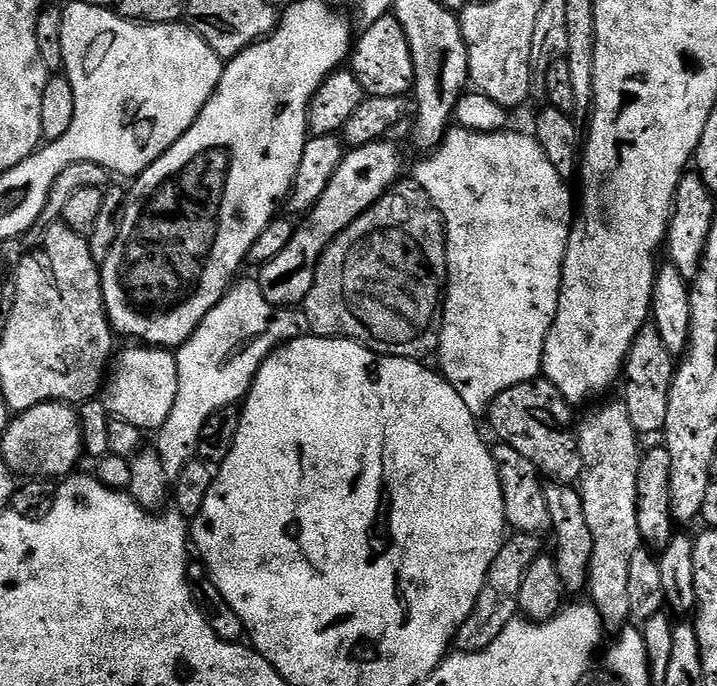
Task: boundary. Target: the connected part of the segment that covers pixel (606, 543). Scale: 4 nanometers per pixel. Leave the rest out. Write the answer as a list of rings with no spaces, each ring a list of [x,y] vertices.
[[[616,398],[612,400],[609,404],[604,404],[601,408],[596,408],[584,421],[579,421],[578,424],[578,435],[576,438],[576,445],[578,450],[582,454],[582,466],[584,467],[584,472],[581,474],[578,487],[580,490],[580,497],[582,498],[582,506],[586,509],[586,522],[590,525],[590,538],[594,542],[594,550],[592,551],[592,557],[590,558],[590,570],[588,571],[588,587],[586,589],[587,595],[592,595],[590,597],[590,602],[595,605],[600,615],[600,619],[604,622],[605,629],[620,630],[625,627],[633,619],[632,611],[630,610],[630,598],[626,595],[626,589],[628,588],[629,575],[630,575],[630,561],[633,560],[634,554],[642,546],[642,541],[640,539],[640,531],[638,530],[638,466],[640,465],[640,458],[642,455],[642,447],[640,448],[640,443],[642,443],[641,437],[634,430],[634,422],[630,422],[630,414],[626,410],[623,399]]]

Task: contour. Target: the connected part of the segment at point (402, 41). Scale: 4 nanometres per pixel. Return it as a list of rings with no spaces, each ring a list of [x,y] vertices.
[[[394,14],[383,16],[363,30],[365,32],[361,36],[359,33],[350,53],[350,70],[356,75],[358,82],[362,82],[364,95],[378,98],[407,97],[416,83],[416,67],[410,42],[398,18]]]

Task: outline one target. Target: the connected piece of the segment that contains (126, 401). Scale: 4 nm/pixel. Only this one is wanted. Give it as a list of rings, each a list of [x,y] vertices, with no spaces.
[[[151,346],[132,347],[136,348],[126,349],[111,361],[102,400],[115,419],[130,422],[130,426],[141,430],[159,430],[166,418],[170,418],[170,410],[174,410],[178,398],[176,352]]]

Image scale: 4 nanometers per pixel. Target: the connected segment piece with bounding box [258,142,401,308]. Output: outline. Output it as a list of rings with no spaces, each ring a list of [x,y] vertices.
[[[389,142],[371,144],[361,148],[345,151],[344,161],[334,170],[322,198],[313,206],[311,212],[299,221],[294,238],[290,238],[286,250],[278,254],[269,264],[259,269],[258,283],[262,294],[277,308],[291,308],[303,305],[310,294],[316,277],[316,267],[322,254],[330,246],[330,242],[350,222],[354,222],[374,202],[381,200],[392,189],[393,184],[401,179],[400,152]]]

